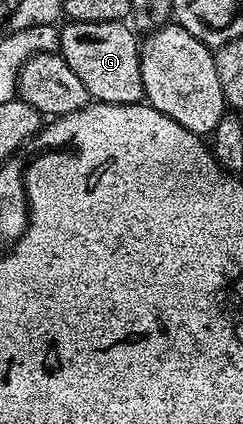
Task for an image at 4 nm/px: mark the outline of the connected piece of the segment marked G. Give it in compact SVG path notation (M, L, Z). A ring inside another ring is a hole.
M68 21L59 28L58 52L74 69L78 81L86 85L89 96L97 103L126 105L144 99L142 69L140 68L140 43L137 32L124 21Z

